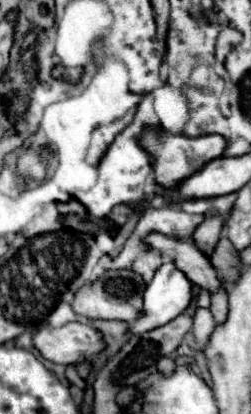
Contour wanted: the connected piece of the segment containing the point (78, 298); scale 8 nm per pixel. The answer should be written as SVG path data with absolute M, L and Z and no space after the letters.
M117 269L117 271L105 271L101 277L79 289L75 293L73 301L73 311L77 315L83 315L87 319L119 319L119 321L135 321L143 309L143 291L145 291L145 281L139 273L131 269Z

